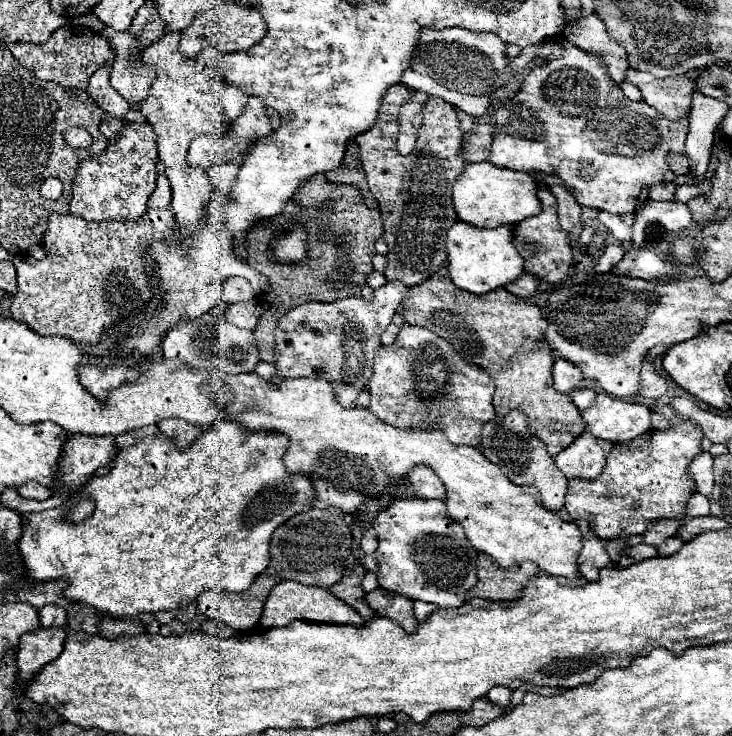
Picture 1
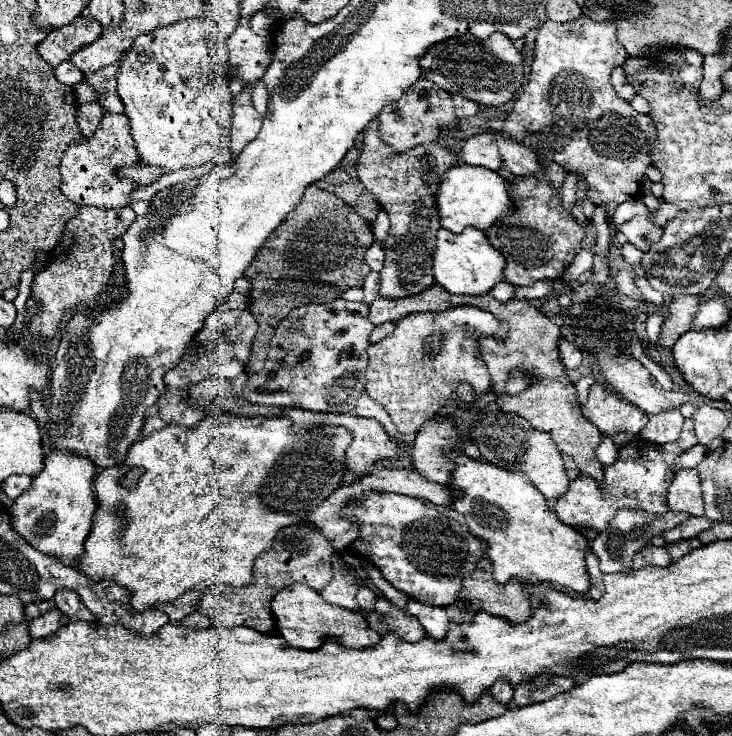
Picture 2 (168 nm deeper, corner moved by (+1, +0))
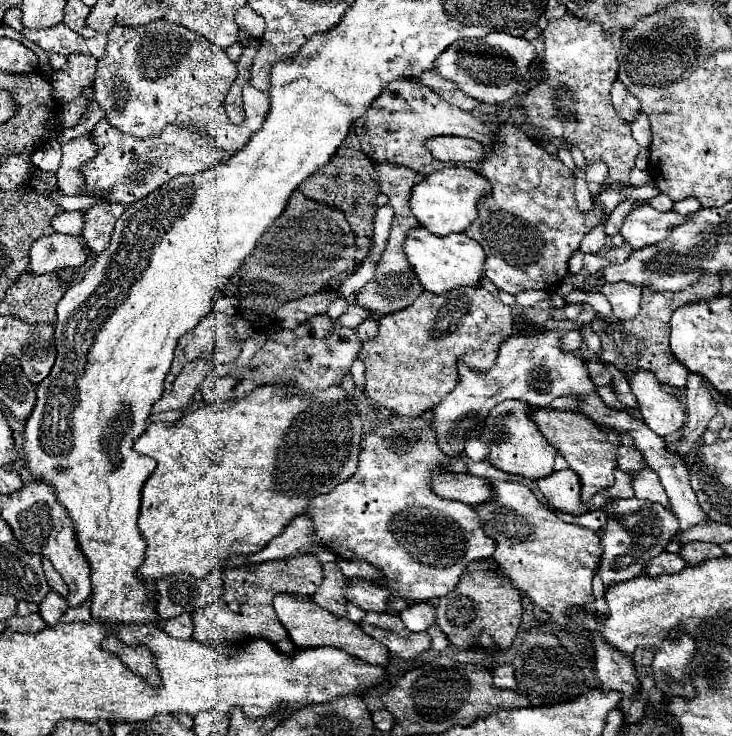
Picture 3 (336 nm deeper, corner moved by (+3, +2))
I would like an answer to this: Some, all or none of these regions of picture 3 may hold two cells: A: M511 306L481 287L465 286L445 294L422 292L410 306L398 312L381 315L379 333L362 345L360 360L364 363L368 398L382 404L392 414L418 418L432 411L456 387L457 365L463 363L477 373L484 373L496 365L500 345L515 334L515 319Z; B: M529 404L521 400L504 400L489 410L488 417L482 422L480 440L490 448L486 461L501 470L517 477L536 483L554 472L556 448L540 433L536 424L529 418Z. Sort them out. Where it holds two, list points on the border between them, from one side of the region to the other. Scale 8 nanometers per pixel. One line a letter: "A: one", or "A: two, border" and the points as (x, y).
A: one
B: one

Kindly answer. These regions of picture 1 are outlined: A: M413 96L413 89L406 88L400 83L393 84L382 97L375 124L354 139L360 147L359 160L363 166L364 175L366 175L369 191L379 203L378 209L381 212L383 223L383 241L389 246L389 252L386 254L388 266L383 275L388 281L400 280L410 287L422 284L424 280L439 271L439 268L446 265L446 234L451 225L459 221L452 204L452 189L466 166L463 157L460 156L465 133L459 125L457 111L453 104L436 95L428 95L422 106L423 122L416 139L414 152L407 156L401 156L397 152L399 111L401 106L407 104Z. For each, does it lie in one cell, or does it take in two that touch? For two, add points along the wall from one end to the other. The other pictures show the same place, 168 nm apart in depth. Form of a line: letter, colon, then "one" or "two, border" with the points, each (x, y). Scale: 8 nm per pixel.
A: one

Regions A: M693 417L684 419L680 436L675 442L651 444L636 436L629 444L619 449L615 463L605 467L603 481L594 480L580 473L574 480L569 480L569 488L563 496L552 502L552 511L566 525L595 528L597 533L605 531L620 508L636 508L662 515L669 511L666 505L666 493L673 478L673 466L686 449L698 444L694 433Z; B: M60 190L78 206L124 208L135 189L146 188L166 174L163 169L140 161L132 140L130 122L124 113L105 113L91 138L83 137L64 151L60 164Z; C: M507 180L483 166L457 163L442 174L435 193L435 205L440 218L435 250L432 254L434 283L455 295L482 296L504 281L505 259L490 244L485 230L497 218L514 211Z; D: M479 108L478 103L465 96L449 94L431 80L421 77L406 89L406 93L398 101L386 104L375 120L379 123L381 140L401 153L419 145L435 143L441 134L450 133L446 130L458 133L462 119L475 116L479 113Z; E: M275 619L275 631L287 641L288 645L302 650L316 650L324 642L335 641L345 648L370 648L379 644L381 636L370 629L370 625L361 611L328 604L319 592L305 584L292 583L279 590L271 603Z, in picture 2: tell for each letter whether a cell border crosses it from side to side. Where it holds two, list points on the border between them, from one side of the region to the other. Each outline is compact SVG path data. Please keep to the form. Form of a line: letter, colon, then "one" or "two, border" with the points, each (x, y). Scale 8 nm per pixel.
A: one
B: two, border (139, 161), (129, 165), (124, 164), (115, 169), (118, 176), (127, 177), (135, 188)
C: two, border (440, 227), (453, 233), (458, 233), (468, 226), (484, 231)
D: two, border (451, 94), (450, 98), (455, 114), (461, 119)
E: one

